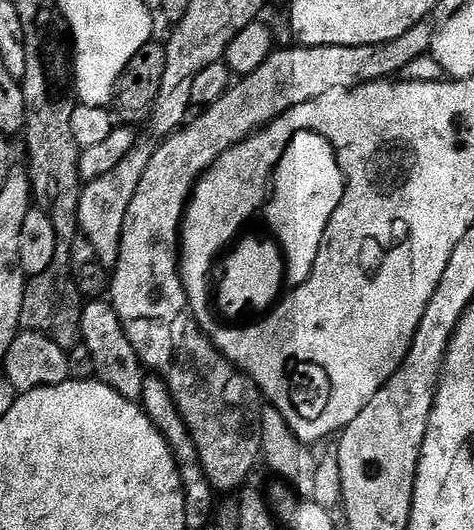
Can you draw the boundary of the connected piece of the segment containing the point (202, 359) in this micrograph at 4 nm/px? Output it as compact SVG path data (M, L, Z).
M423 23L400 35L400 39L392 39L388 43L379 45L361 45L360 47L303 45L293 47L294 49L275 48L270 57L264 59L260 67L256 67L256 71L245 74L239 80L242 81L239 85L238 82L231 84L227 93L220 99L216 99L216 103L205 106L199 112L202 114L195 121L187 120L182 128L177 129L159 144L162 145L159 149L155 148L151 152L148 167L144 167L144 175L140 175L140 183L124 215L118 262L114 264L108 277L108 300L113 305L122 324L124 335L128 343L132 343L139 361L168 387L192 435L192 443L196 443L196 451L200 455L204 475L215 490L241 490L249 482L246 480L249 479L254 464L259 464L262 452L260 404L258 405L260 394L257 385L211 343L209 337L198 326L198 322L194 320L194 314L190 312L190 301L186 297L186 289L182 286L179 253L182 219L186 216L190 194L198 178L214 165L214 160L221 153L228 151L232 145L238 145L251 133L257 133L263 125L268 125L280 115L284 115L284 111L300 103L308 103L328 91L354 89L370 81L390 79L401 74L398 73L401 69L408 68L413 61L421 62L431 52L435 32L435 26Z

